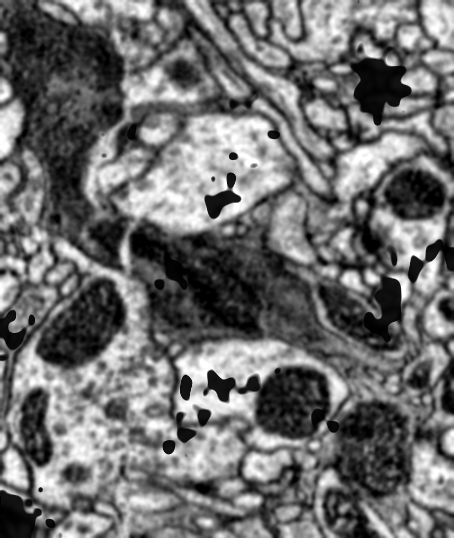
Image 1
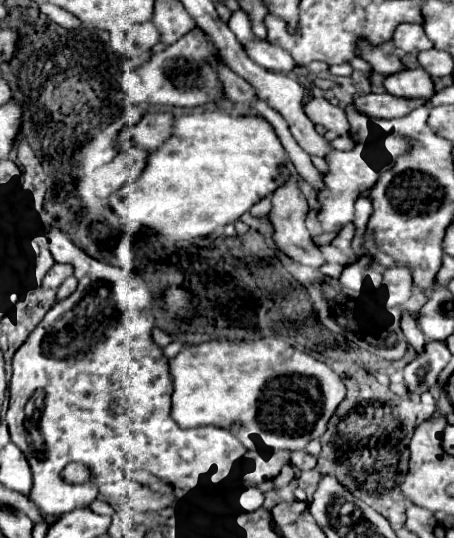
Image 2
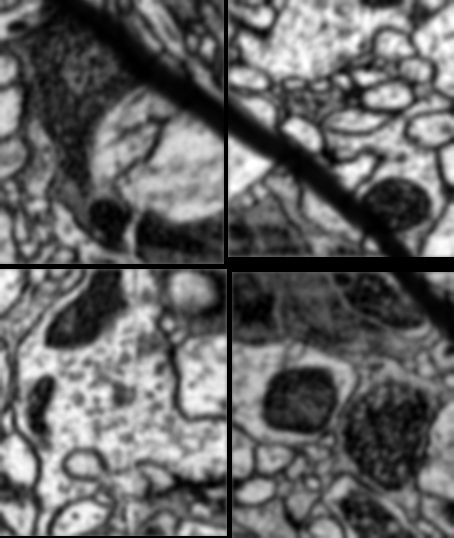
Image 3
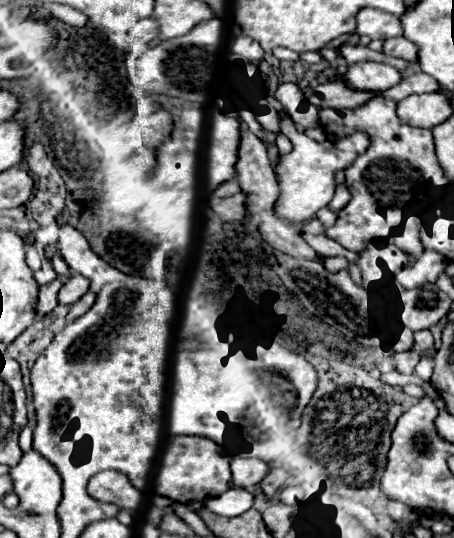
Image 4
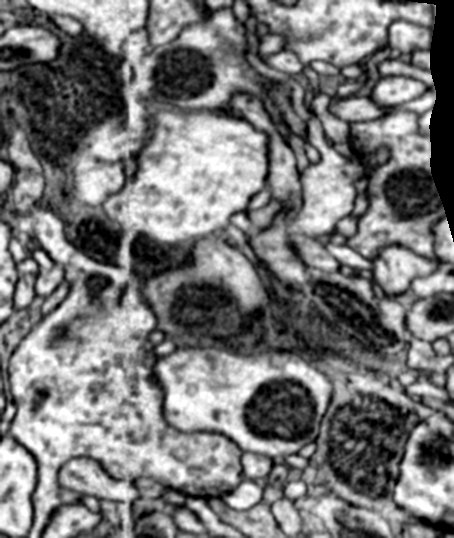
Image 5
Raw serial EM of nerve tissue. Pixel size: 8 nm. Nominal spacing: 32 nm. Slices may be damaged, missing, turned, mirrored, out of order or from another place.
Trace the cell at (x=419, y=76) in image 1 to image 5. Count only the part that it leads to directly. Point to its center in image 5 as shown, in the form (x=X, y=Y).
(x=389, y=92)

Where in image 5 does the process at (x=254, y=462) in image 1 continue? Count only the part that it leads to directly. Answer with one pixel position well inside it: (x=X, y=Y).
(x=259, y=466)

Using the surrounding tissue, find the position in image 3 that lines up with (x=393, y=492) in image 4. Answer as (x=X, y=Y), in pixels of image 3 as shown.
(x=425, y=490)

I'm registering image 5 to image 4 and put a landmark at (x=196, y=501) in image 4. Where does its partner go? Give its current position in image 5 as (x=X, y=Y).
(x=210, y=496)

